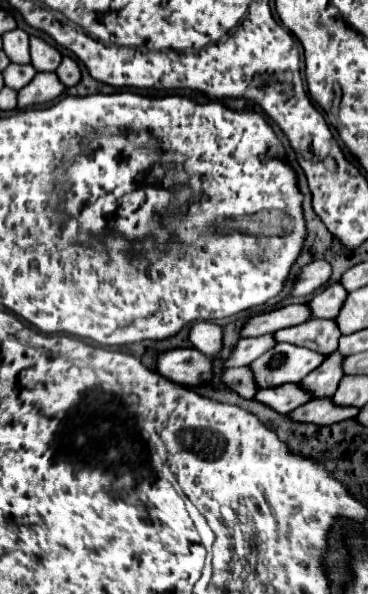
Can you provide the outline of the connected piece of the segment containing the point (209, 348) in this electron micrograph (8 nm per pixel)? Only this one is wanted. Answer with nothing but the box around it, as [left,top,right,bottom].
[190,322,224,356]

